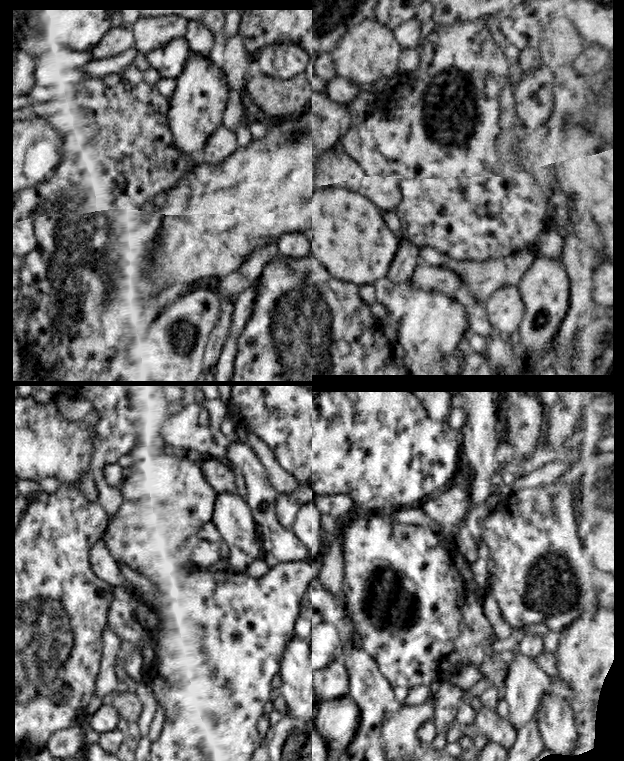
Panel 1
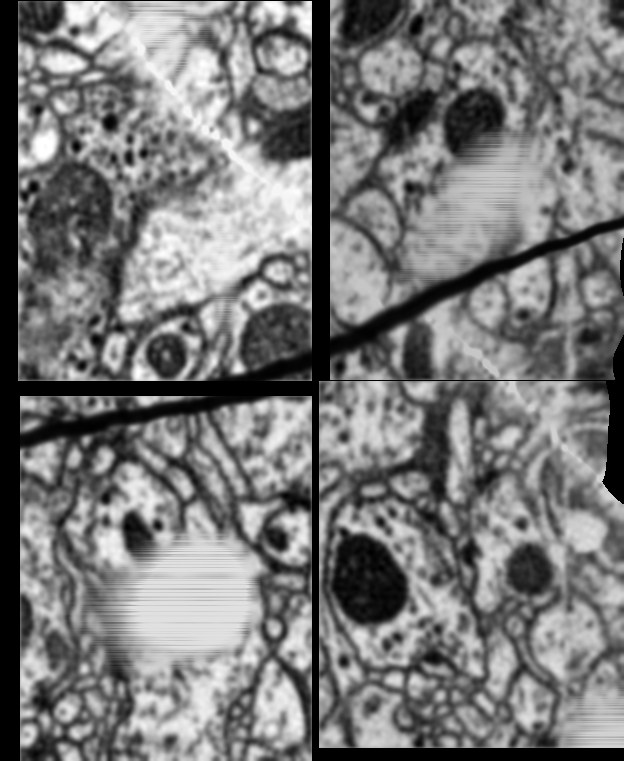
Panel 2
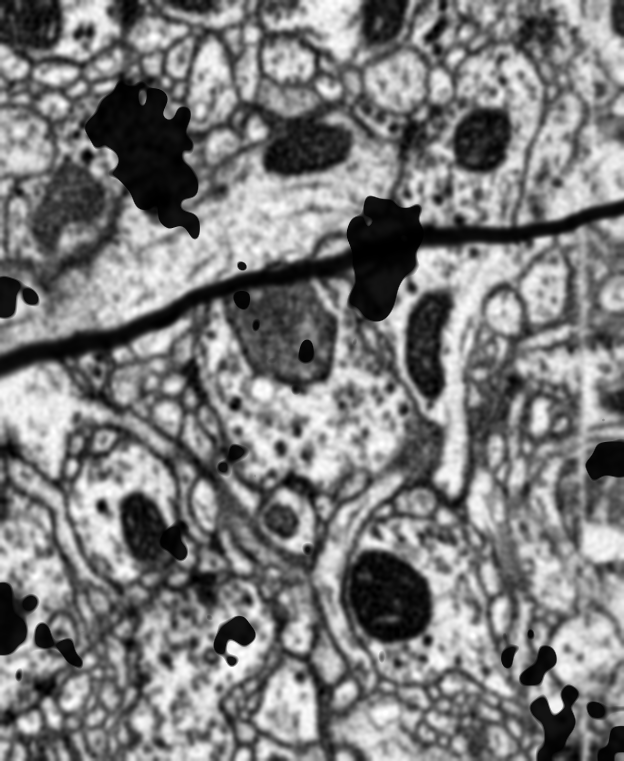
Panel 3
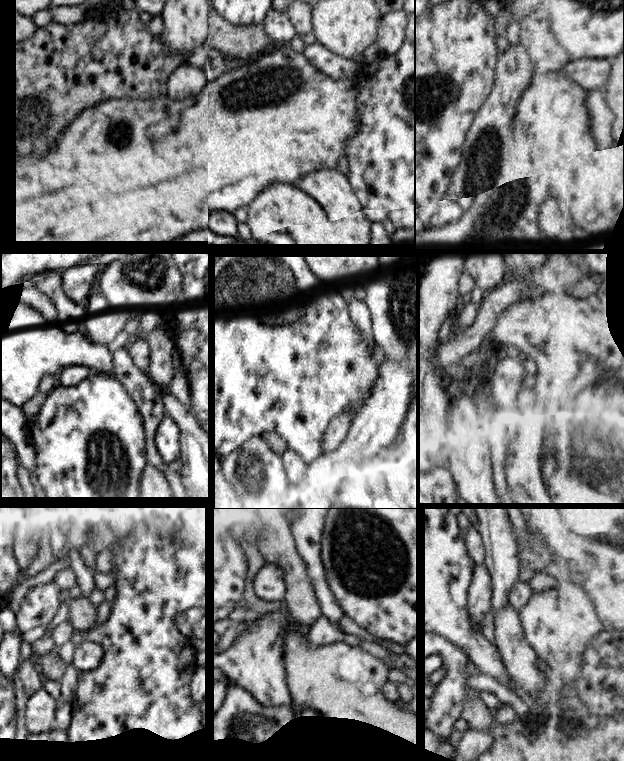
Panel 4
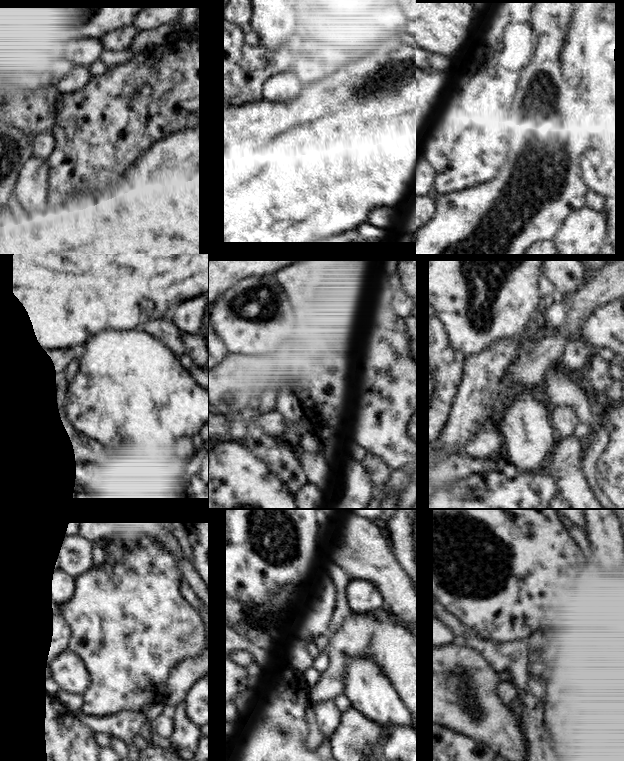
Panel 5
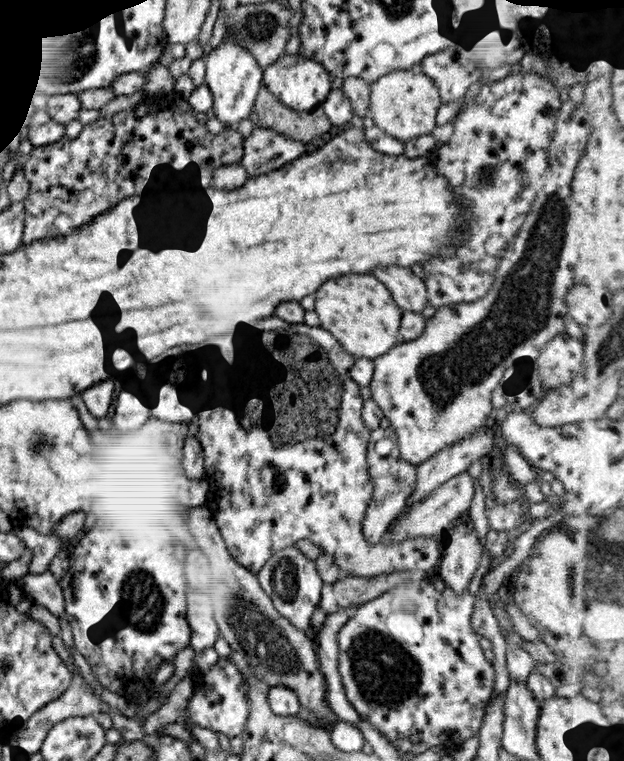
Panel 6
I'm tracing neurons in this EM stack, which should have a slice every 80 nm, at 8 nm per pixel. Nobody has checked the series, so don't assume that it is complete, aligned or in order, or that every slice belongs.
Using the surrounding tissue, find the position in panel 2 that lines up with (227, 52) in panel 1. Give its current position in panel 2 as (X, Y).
(228, 51)

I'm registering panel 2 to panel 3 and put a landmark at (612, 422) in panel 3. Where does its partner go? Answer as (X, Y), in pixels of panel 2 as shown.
(587, 406)

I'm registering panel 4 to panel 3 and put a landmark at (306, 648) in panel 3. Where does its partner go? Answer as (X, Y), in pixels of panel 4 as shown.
(279, 594)

